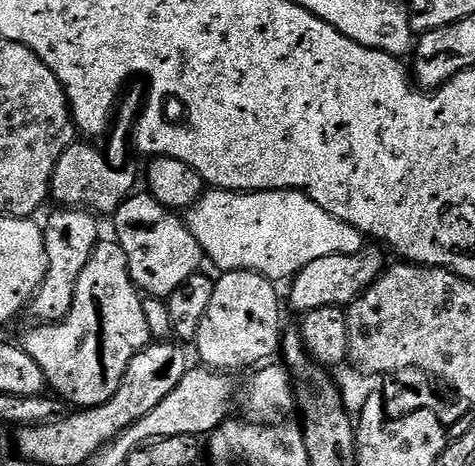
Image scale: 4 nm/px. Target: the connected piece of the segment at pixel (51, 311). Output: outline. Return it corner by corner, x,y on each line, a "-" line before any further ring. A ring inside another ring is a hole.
56,208
53,211
48,223
45,221
42,226
46,244
46,276
30,303
30,311
40,324
61,322
68,315
74,304
78,276
82,276
82,268
86,268
102,238
100,226
96,223
99,222
97,215
92,211
79,208

